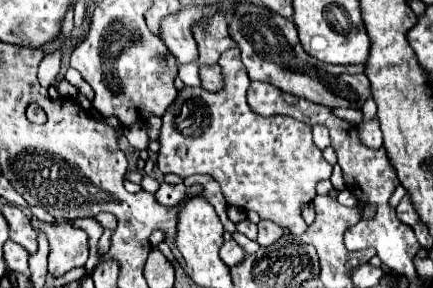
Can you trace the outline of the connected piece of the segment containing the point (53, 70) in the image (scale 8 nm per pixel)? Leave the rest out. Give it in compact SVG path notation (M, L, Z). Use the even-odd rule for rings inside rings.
M54 51L52 55L44 57L40 67L38 67L38 81L42 87L52 87L56 85L54 77L58 75L58 69L60 69L60 51Z

